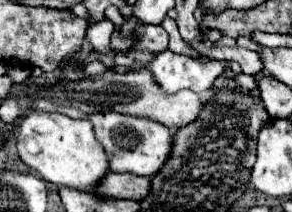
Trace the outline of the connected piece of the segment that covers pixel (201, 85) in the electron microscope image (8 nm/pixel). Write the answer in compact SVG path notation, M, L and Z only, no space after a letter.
M167 49L157 53L147 65L135 63L135 69L131 71L141 71L141 69L147 69L165 93L191 89L199 95L205 95L213 87L213 81L225 71L225 65L221 61L201 63Z

